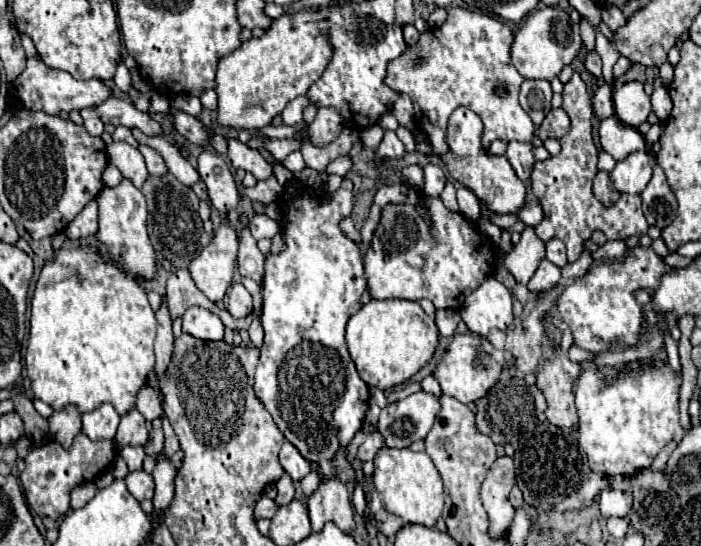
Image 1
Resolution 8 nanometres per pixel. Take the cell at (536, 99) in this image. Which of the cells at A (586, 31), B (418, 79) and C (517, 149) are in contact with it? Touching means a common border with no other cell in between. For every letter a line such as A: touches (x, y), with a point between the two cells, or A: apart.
A: apart
B: touches (523, 108)
C: apart

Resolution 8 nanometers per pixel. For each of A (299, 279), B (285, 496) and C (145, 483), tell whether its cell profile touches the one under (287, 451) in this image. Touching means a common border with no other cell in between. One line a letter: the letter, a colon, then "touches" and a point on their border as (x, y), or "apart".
A: touches (300, 453)
B: touches (289, 476)
C: apart

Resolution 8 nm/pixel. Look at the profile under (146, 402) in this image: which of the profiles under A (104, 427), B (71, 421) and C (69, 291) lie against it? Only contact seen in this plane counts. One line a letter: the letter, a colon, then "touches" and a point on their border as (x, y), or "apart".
A: apart
B: apart
C: touches (137, 393)

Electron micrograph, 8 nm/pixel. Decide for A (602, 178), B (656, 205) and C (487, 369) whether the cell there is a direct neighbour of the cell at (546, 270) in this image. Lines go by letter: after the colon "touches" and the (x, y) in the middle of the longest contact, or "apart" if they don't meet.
A: apart
B: apart
C: apart

